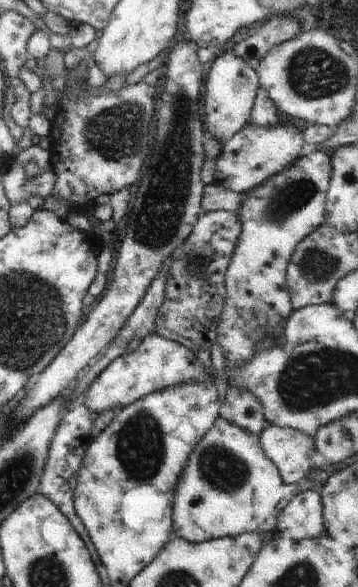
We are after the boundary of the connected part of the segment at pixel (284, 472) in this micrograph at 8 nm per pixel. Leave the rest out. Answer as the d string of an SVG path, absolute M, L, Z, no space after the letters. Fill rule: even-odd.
M270 425L259 434L263 452L279 470L285 484L299 482L314 469L311 456L316 451L314 438L293 430Z

